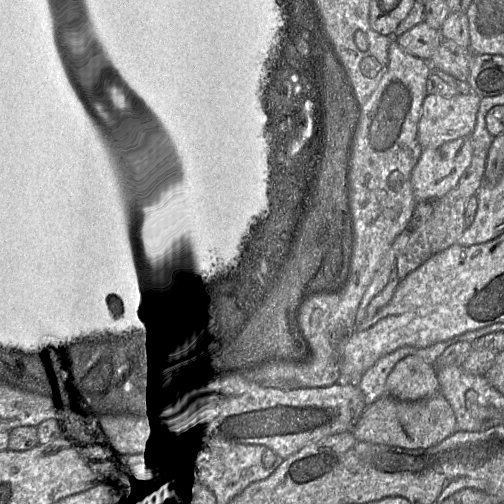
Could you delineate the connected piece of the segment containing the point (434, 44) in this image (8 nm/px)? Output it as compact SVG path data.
M425 22L415 25L395 39L404 51L427 61L430 61L443 40L440 30Z

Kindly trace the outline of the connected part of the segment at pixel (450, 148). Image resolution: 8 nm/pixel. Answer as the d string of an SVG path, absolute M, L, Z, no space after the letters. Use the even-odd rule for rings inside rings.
M470 137L448 141L436 148L423 149L411 174L413 195L416 202L440 198L452 190L469 167L472 155L473 144Z

